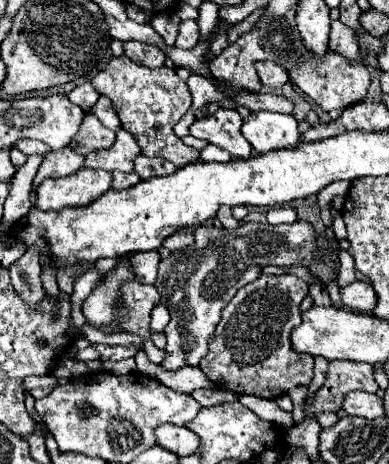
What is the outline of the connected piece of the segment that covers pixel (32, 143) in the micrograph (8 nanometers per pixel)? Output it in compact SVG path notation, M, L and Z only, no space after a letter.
M20 140L20 142L16 142L16 148L18 148L20 152L24 152L26 156L30 156L30 154L46 156L46 154L52 150L52 148L48 148L48 144L36 142L36 140Z

